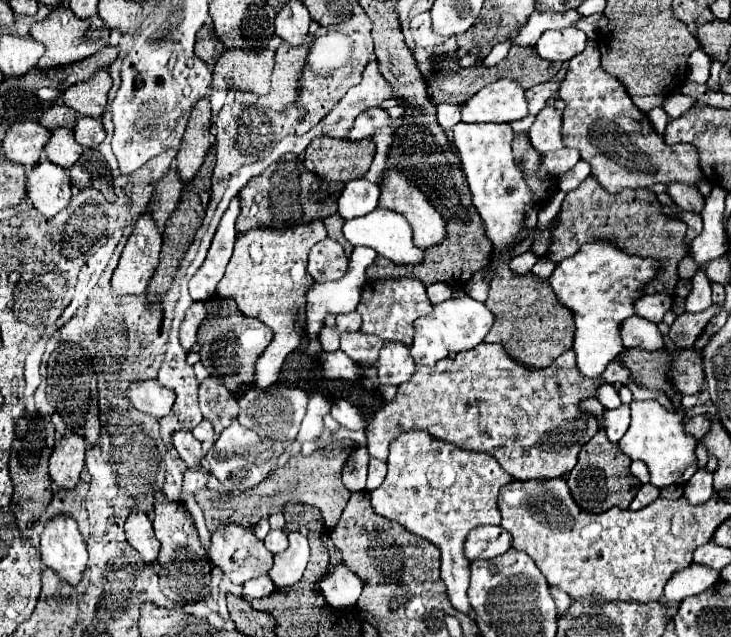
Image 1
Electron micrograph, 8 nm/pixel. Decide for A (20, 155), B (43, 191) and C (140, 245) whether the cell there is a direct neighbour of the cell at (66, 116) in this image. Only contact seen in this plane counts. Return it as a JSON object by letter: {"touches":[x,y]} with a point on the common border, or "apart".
{"A":{"touches":[44,127]},"B":"apart","C":"apart"}

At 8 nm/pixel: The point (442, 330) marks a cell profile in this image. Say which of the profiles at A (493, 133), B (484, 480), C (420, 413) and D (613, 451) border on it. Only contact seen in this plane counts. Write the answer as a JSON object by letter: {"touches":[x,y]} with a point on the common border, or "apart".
{"A":{"touches":[474,298]},"B":"apart","C":{"touches":[433,364]},"D":"apart"}

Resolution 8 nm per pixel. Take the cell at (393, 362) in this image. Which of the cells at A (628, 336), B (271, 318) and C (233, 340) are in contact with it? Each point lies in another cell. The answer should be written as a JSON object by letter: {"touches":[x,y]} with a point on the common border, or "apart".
{"A":"apart","B":"apart","C":"apart"}

